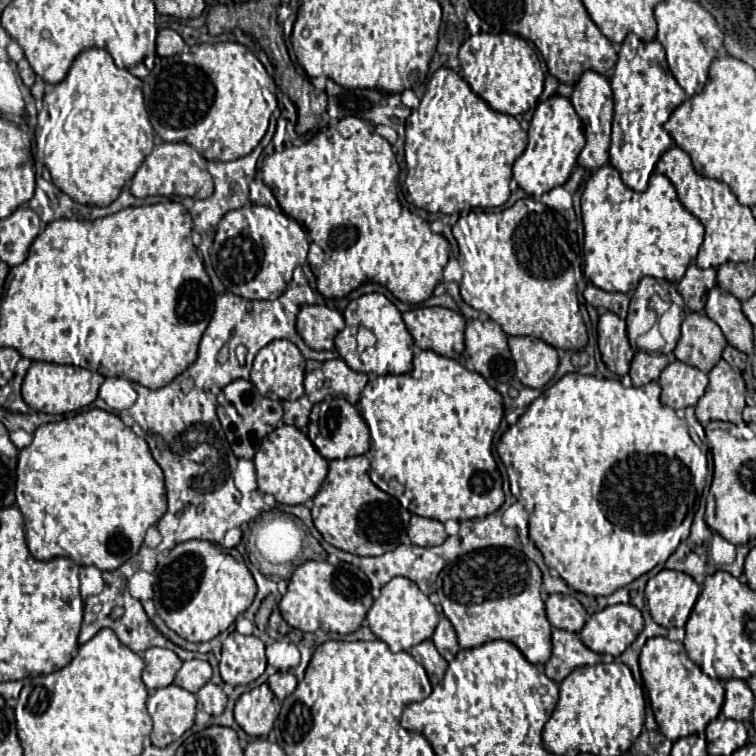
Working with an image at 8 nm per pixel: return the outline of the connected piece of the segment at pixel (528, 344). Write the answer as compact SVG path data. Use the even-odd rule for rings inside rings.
M510 336L508 344L520 382L530 388L544 388L558 368L556 348L532 336Z

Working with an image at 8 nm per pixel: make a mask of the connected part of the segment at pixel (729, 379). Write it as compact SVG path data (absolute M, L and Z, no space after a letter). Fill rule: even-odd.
M720 360L720 362L718 362L718 364L708 372L708 380L710 380L710 384L708 384L708 388L706 388L706 394L698 400L698 406L696 406L696 418L702 422L702 426L706 426L710 420L726 420L726 422L732 422L732 424L736 424L736 426L740 428L742 436L748 440L748 424L753 423L742 422L742 411L744 406L746 406L745 397L747 389L741 373L734 372L726 360Z

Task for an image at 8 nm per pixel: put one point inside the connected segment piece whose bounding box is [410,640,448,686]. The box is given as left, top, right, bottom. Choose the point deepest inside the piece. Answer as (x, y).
(426, 654)

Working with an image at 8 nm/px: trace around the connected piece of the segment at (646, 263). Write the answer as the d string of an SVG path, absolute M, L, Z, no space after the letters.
M614 166L598 168L586 182L581 197L582 222L584 222L584 276L592 280L594 286L606 292L634 292L644 276L664 278L668 282L678 282L686 268L694 262L698 248L704 240L704 226L690 214L678 200L676 188L664 174L654 174L650 178L646 192L630 190Z

